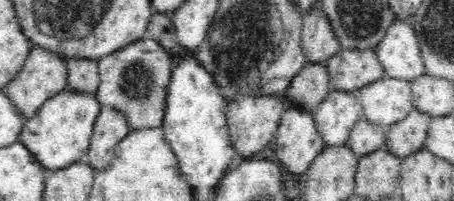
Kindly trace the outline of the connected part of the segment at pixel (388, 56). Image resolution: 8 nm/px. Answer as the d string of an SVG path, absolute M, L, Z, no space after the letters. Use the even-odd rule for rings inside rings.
M413 17L396 18L376 46L376 56L386 76L408 82L425 73L412 20Z

